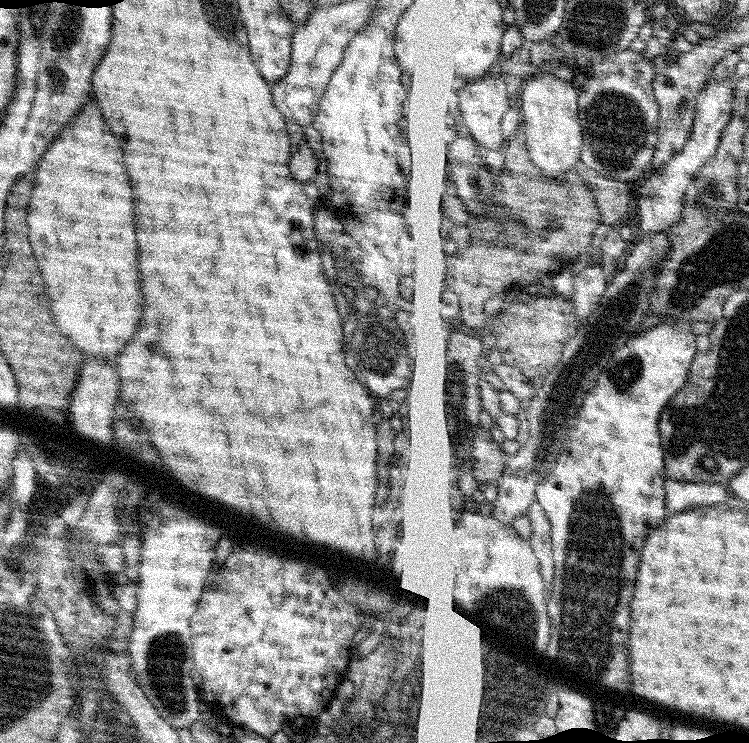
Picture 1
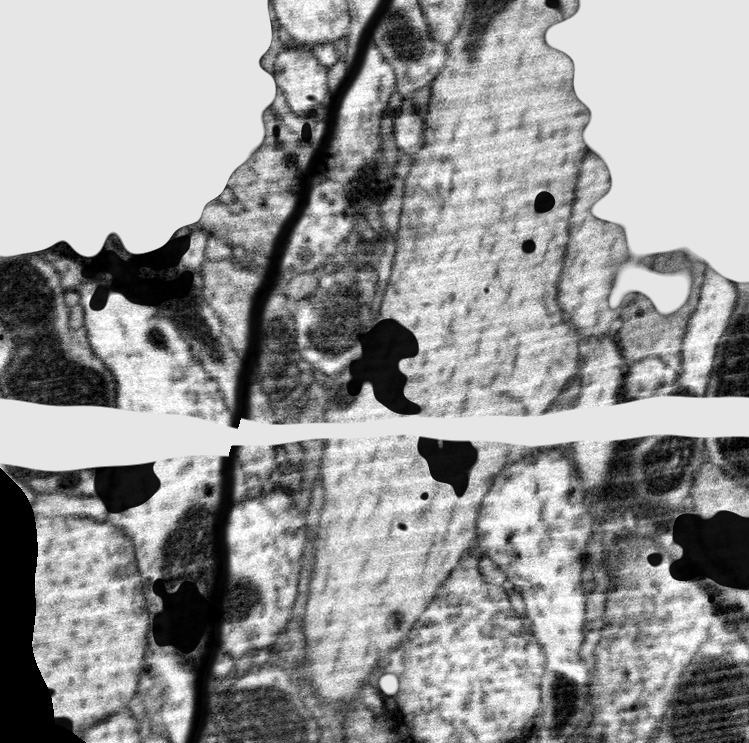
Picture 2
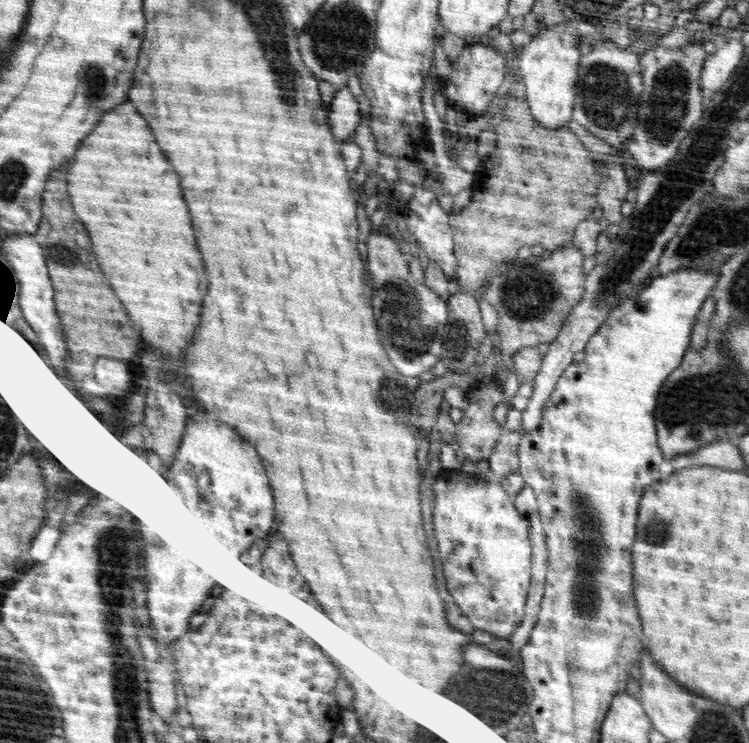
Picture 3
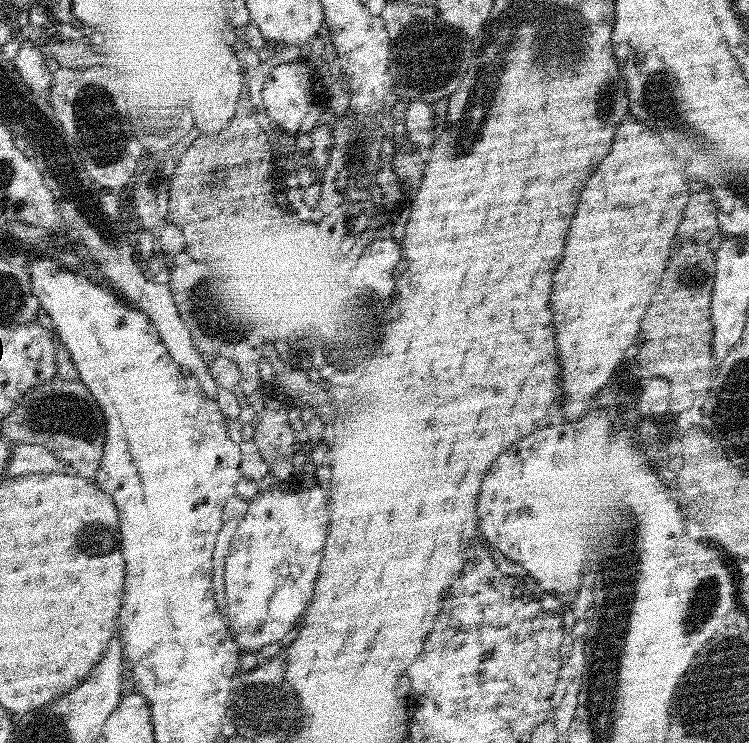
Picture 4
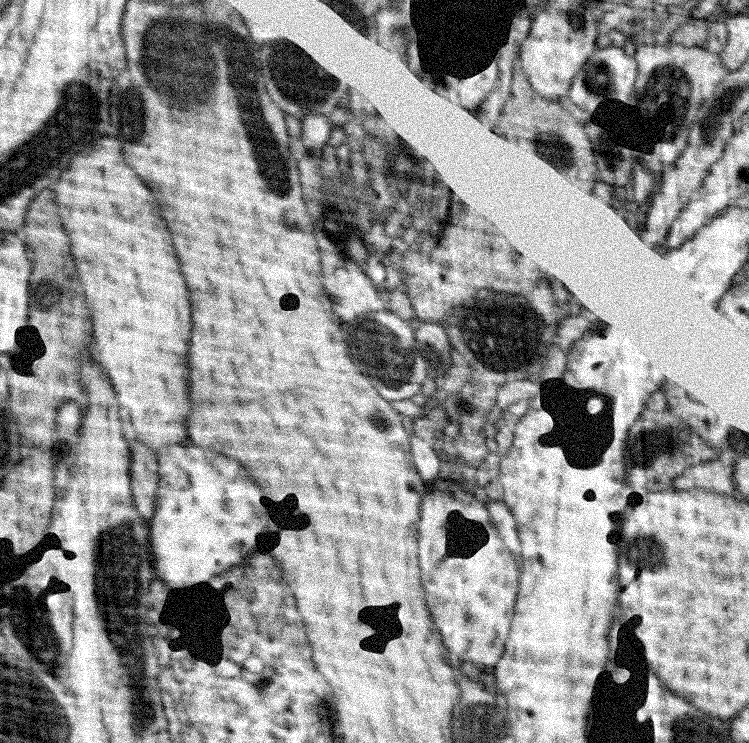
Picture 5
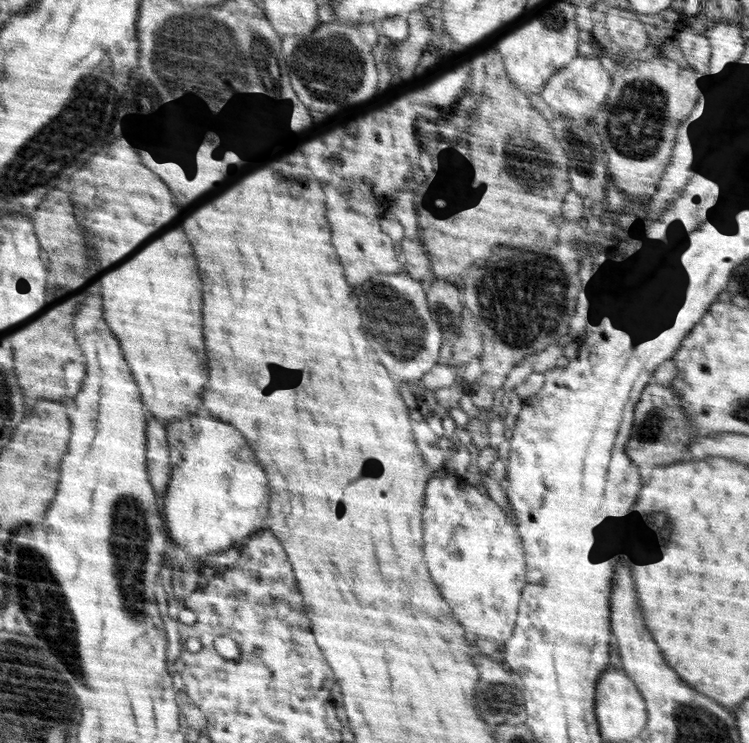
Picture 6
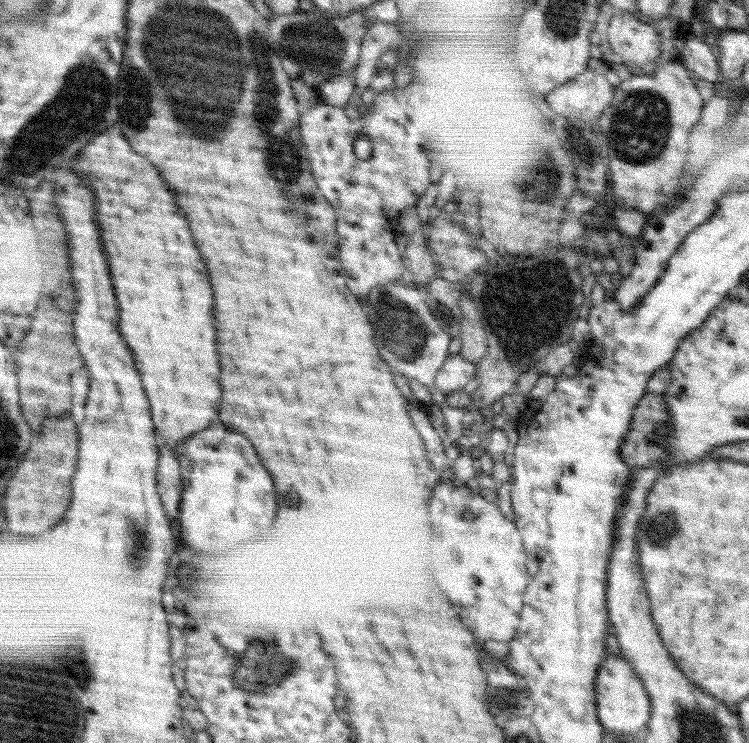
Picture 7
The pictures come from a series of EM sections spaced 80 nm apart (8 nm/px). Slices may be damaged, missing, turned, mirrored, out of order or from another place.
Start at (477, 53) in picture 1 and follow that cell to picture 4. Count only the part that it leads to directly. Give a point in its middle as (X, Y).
(282, 1)

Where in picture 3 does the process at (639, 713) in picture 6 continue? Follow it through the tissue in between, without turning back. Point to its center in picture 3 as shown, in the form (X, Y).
(629, 732)

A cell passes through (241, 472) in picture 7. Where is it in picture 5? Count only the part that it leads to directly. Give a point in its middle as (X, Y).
(212, 519)

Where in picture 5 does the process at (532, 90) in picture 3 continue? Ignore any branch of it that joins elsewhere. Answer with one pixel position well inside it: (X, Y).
(561, 39)

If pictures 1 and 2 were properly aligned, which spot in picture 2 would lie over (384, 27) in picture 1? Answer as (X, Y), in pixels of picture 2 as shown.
(366, 7)

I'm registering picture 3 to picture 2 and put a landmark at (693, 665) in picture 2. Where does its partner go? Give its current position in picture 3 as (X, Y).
(32, 656)

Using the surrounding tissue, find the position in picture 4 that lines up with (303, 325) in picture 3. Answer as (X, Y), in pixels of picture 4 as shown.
(458, 341)

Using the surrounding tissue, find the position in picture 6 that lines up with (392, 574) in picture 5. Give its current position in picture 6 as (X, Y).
(396, 560)

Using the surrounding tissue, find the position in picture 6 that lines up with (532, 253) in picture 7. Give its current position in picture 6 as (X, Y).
(528, 246)

